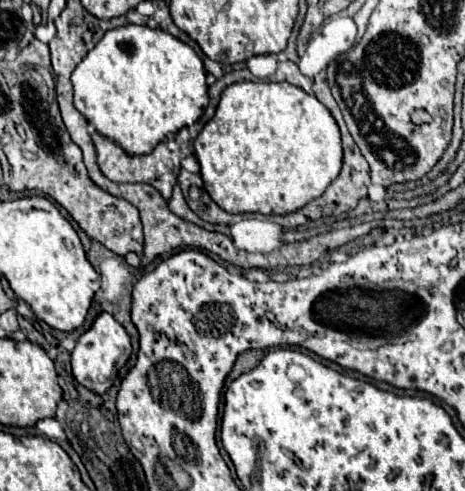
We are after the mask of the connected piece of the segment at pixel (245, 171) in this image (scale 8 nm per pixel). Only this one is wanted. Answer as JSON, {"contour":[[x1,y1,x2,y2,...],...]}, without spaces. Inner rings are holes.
{"contour":[[244,80,244,82,228,86,222,92,222,98,220,98,220,104,216,108,214,118,202,128,202,132,194,140,194,156,200,162,200,176,204,178,204,190,210,194,210,198,222,210,226,210,230,214,246,214,246,212,290,214,290,212,296,212,296,210,304,208,308,202,312,202,320,194,324,194,324,190,338,178,344,152,342,152,342,146,340,146,340,128,336,126,336,120,332,118,328,108,316,96,306,94,302,88,292,86,288,82,250,82,250,80]]}

